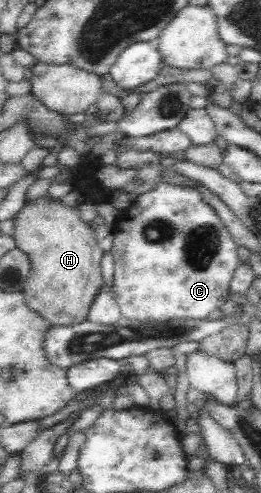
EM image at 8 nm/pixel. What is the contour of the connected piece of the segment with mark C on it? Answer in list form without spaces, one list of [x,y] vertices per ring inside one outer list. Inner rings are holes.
[[[158,182],[152,190],[139,194],[129,207],[119,212],[116,222],[112,226],[112,233],[113,241],[110,248],[110,256],[113,257],[114,261],[114,279],[111,288],[112,293],[114,294],[114,299],[120,308],[122,318],[128,318],[128,320],[136,320],[138,322],[144,321],[157,323],[188,318],[192,320],[206,320],[221,314],[225,304],[231,298],[232,278],[234,278],[236,268],[239,268],[240,262],[237,255],[239,246],[235,243],[233,236],[225,227],[225,224],[218,216],[218,213],[204,200],[204,197],[196,189]]]

